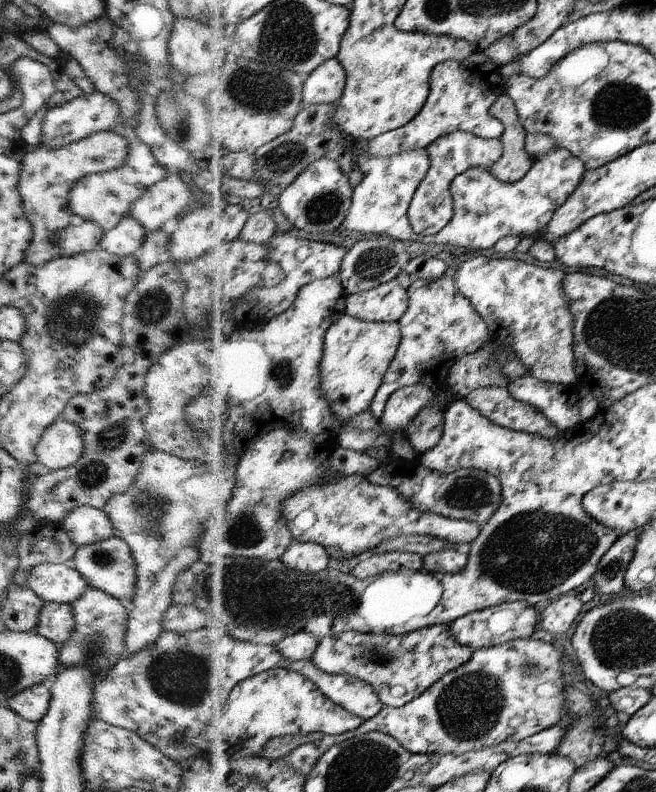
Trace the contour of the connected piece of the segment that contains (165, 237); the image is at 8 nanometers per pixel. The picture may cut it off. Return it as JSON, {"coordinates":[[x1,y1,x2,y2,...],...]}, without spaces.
{"coordinates":[[161,230,146,235,142,246,133,254,139,263,141,274,148,272,154,266,170,260,169,253,167,252,167,246,170,240,171,235]]}

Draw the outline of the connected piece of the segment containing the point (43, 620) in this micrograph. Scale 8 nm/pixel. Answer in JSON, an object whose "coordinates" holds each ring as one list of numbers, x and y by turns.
{"coordinates":[[46,603,38,620,38,626,34,628,34,632,50,640,57,647,68,642,76,630,72,606,68,604]]}

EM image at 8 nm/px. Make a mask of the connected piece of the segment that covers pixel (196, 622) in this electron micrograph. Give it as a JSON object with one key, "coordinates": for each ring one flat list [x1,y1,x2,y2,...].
{"coordinates":[[173,604,162,616,163,631,170,630,176,634,201,630,209,626,204,612,200,612,196,606]]}

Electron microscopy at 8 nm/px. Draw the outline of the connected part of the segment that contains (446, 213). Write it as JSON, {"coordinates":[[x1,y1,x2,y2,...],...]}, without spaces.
{"coordinates":[[456,130,448,136,438,138,429,147,429,151,434,160,434,166,429,176,426,176,424,182,420,184,410,211,411,224,415,227,415,232,421,236,440,234,444,227,448,226,448,222,452,222,452,180,464,173,464,170,478,168,478,166,491,169,500,160,503,152,501,140,498,138,496,140,482,139,464,130]]}

